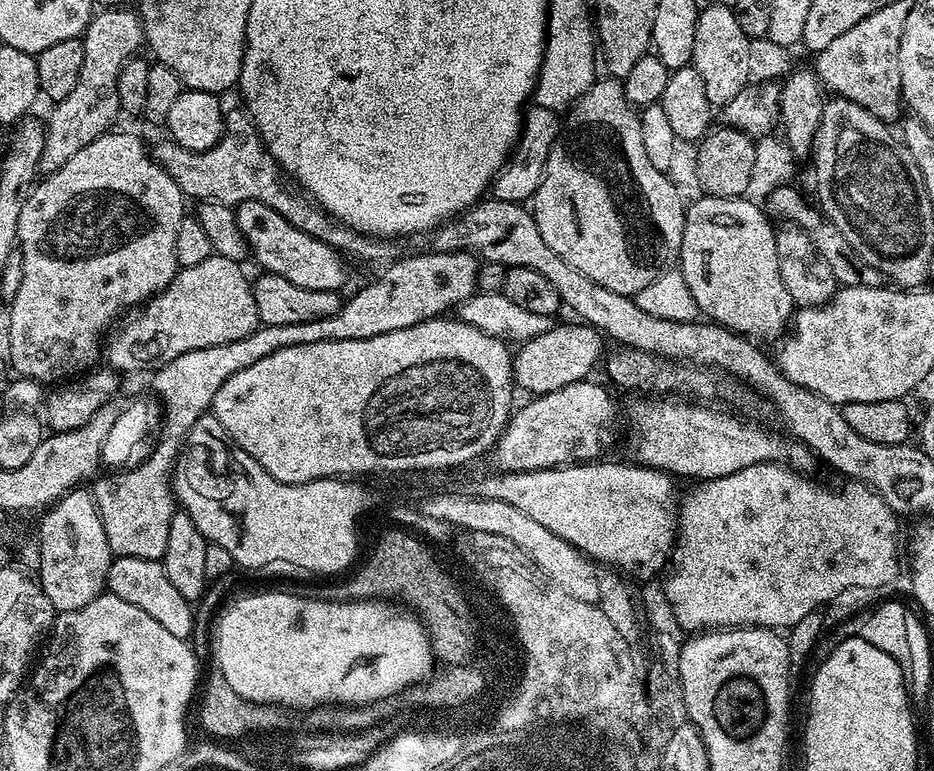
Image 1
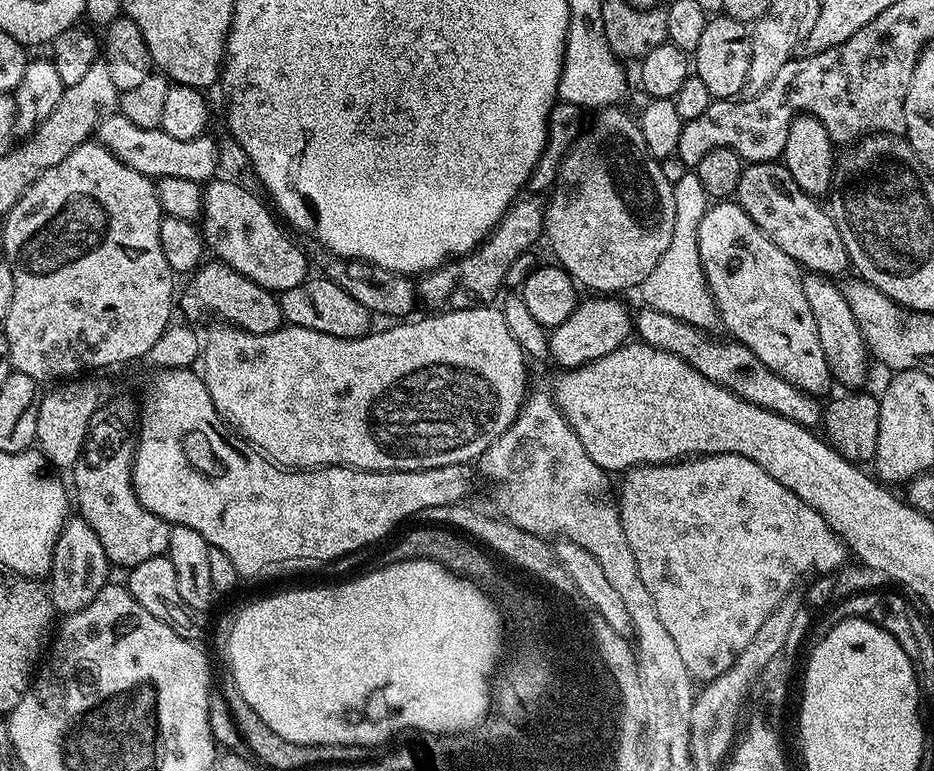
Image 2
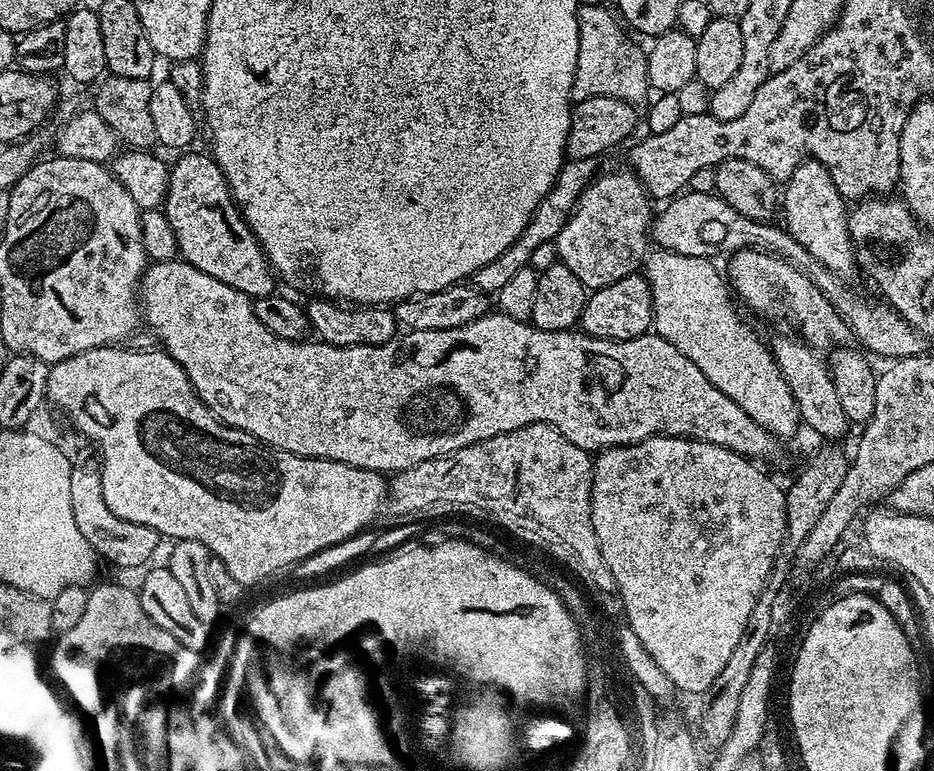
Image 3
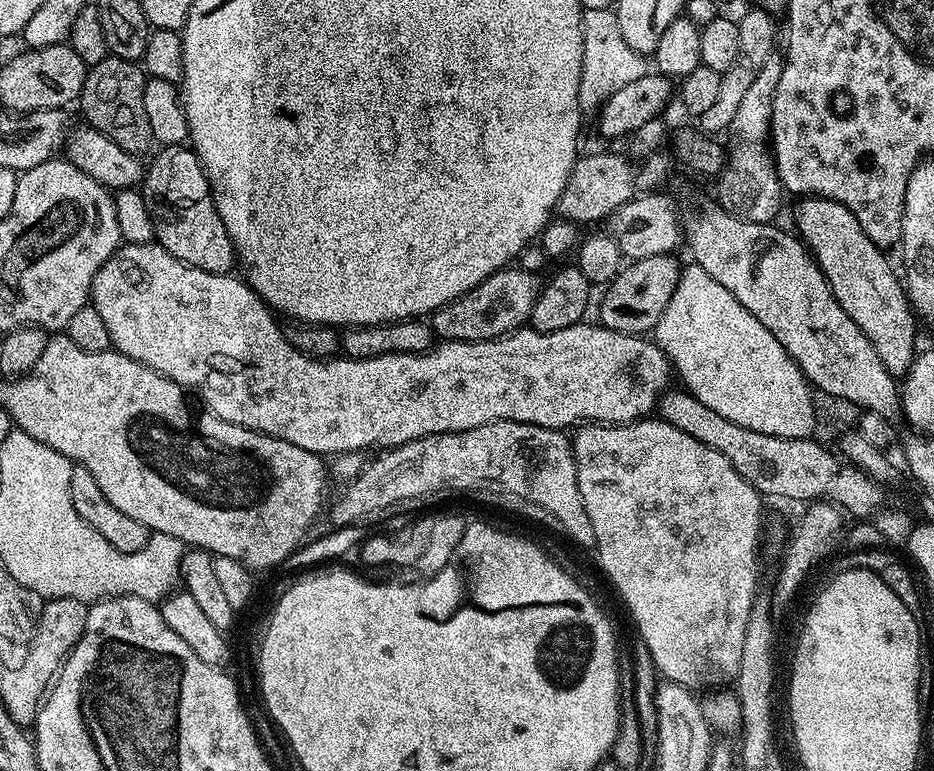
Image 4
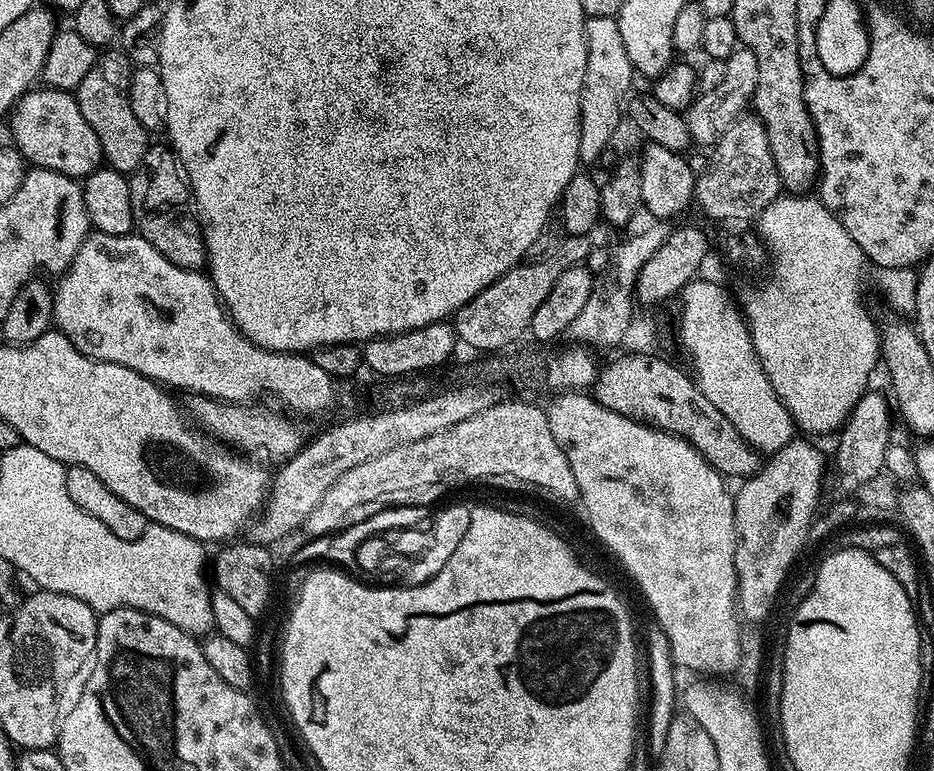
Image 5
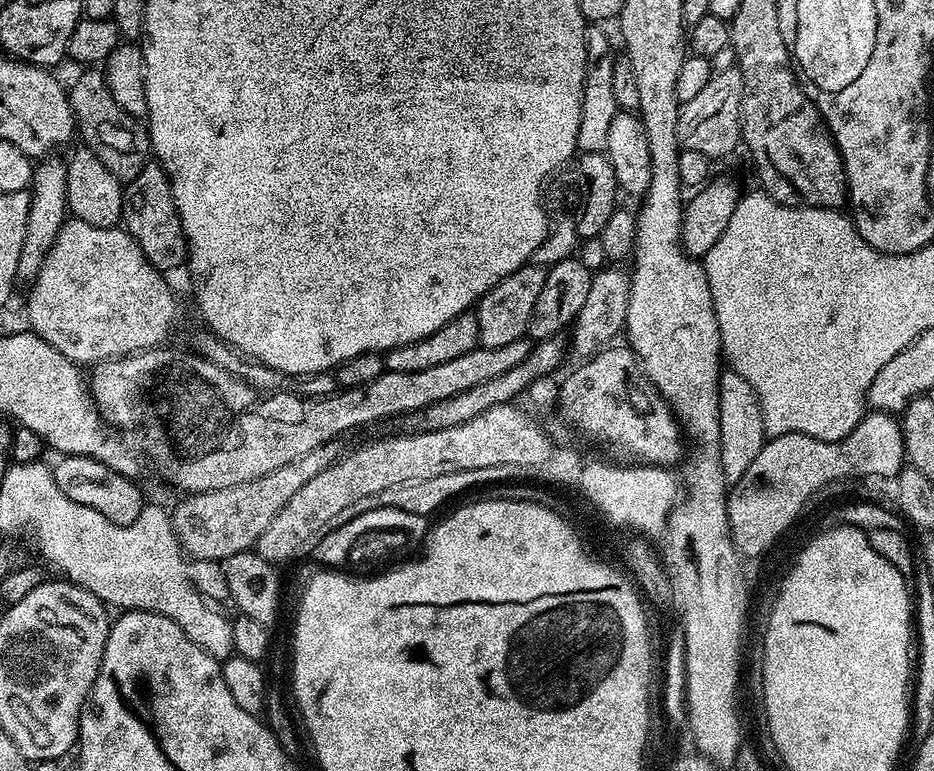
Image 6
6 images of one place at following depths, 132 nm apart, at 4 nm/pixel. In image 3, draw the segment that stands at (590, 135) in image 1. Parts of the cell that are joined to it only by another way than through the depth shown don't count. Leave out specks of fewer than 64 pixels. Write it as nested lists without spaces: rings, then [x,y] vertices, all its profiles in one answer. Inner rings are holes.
[[[631,167],[603,172],[586,186],[554,241],[559,263],[565,264],[589,290],[605,288],[618,278],[633,275],[645,263],[654,219],[648,189]]]

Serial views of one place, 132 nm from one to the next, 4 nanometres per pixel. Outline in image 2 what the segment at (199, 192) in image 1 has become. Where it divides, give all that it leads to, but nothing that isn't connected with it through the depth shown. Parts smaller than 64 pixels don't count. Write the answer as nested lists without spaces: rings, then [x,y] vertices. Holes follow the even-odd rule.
[[[117,110],[102,118],[94,136],[102,147],[110,150],[114,158],[118,158],[118,162],[130,166],[130,170],[138,170],[138,174],[153,181],[162,178],[188,178],[197,182],[207,182],[217,175],[216,159],[219,158],[220,152],[208,134],[189,140],[174,138],[171,134],[163,132],[160,127],[134,126],[130,118],[126,118]]]

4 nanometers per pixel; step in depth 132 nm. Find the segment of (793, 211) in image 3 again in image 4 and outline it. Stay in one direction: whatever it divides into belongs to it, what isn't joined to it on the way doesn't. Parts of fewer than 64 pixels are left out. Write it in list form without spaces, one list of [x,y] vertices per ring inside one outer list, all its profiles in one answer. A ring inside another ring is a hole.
[[[809,196],[797,204],[800,205],[796,208],[795,231],[828,279],[838,306],[842,306],[842,310],[854,318],[854,326],[870,338],[878,358],[882,358],[882,366],[886,366],[893,376],[903,377],[918,355],[918,317],[912,311],[912,303],[908,301],[897,269],[895,272],[891,262],[884,257],[887,256],[885,249],[874,243],[862,226],[858,226],[858,218],[854,218],[846,206],[821,196]]]

